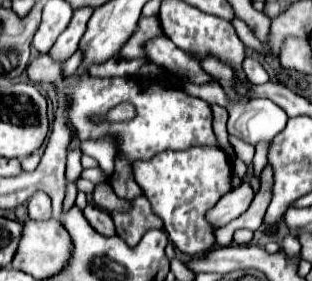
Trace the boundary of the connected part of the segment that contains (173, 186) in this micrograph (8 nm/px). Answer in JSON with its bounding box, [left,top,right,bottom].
[133,146,231,256]

